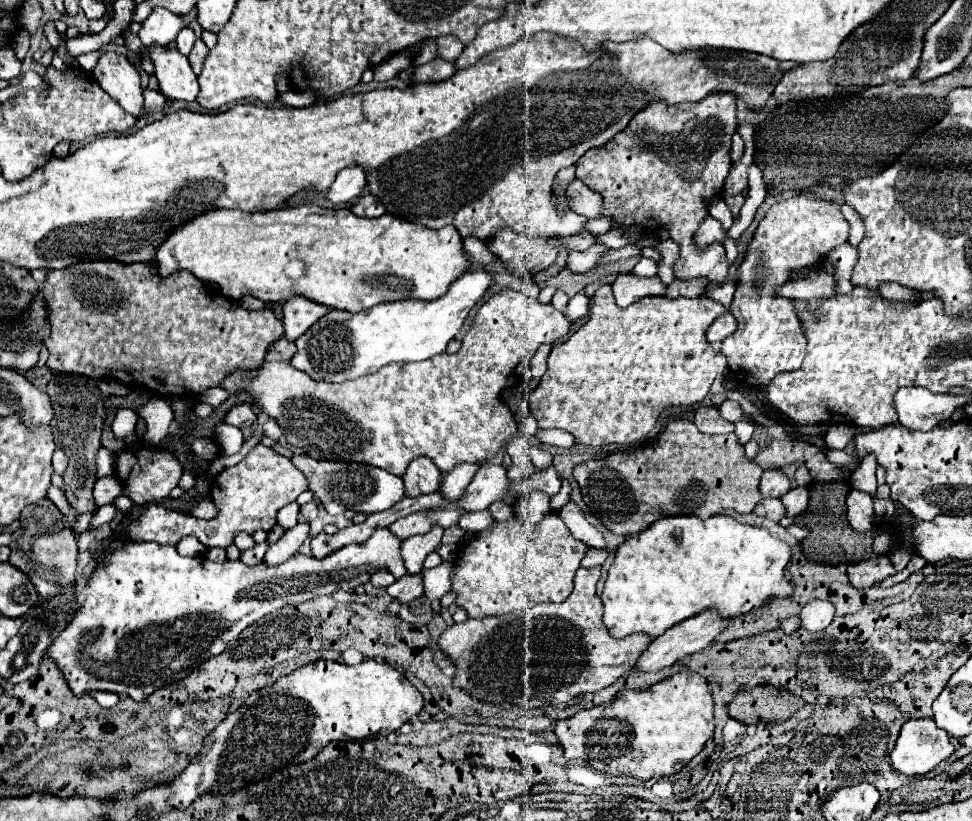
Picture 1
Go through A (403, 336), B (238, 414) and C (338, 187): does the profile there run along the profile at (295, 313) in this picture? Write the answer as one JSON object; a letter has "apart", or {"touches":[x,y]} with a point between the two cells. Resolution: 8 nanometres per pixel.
{"A":{"touches":[312,325]},"B":"apart","C":"apart"}

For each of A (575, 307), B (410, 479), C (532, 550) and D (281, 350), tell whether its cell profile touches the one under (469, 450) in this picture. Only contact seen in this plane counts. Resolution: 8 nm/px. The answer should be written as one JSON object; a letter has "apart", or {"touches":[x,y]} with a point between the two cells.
{"A":{"touches":[567,317]},"B":{"touches":[434,463]},"C":"apart","D":{"touches":[277,360]}}

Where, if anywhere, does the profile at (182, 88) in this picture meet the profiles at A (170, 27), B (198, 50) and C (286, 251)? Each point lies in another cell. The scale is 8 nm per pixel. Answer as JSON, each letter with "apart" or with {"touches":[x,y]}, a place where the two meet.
{"A":{"touches":[154,43]},"B":{"touches":[190,66]},"C":"apart"}

